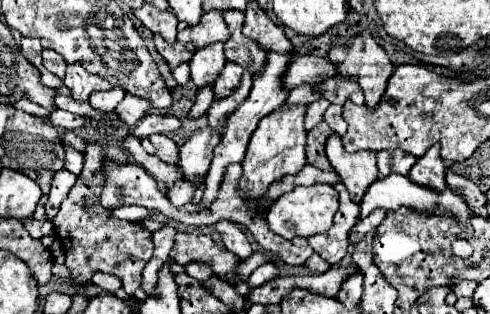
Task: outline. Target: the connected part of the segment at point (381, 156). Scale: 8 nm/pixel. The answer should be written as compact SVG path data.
M395 149L395 151L381 151L381 153L377 153L379 177L387 177L389 173L407 175L415 161L417 161L417 159L415 159L413 155L401 151L401 149Z

